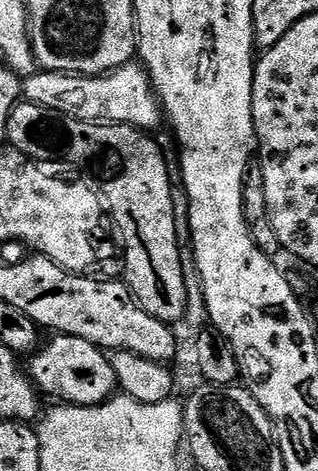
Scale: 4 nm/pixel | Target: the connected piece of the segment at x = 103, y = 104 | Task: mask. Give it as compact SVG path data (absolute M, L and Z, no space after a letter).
M140 64L120 66L111 74L66 74L62 70L41 69L35 74L27 75L22 82L22 94L27 101L56 110L67 118L77 118L83 122L99 122L101 124L123 124L134 126L145 132L155 131L155 126L162 122L162 107L155 90L152 89L152 79L148 71Z

